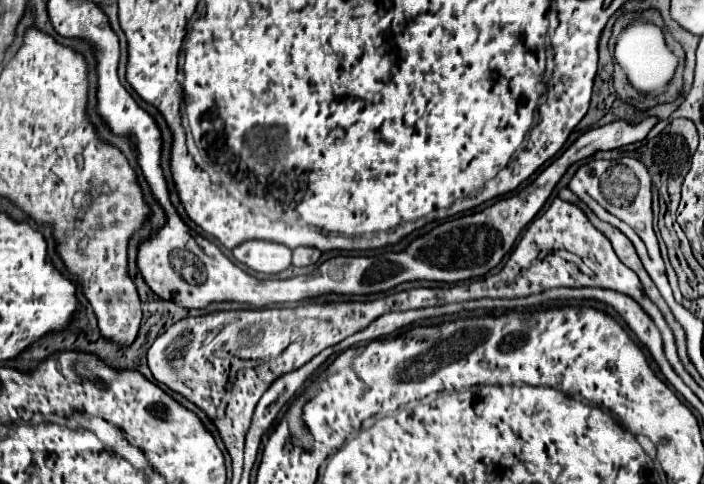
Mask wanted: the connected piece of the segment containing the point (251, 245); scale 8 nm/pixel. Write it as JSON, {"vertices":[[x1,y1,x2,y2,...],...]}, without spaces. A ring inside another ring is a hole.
{"vertices":[[264,240,244,242,238,248,234,248,232,254,238,262,262,274,280,274,290,266,292,260,290,248,274,242,264,242]]}

